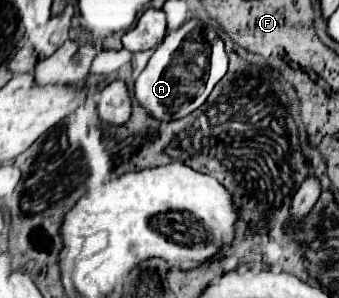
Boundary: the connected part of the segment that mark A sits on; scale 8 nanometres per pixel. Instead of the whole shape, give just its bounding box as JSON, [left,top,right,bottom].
[134,18,228,122]

